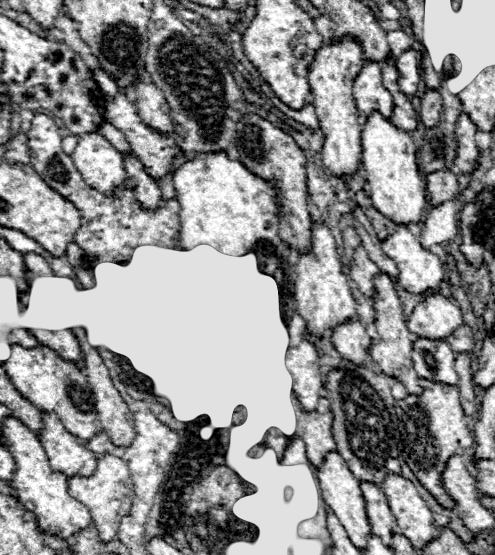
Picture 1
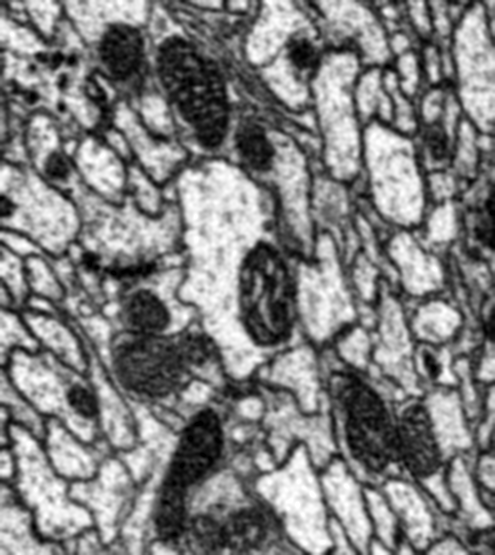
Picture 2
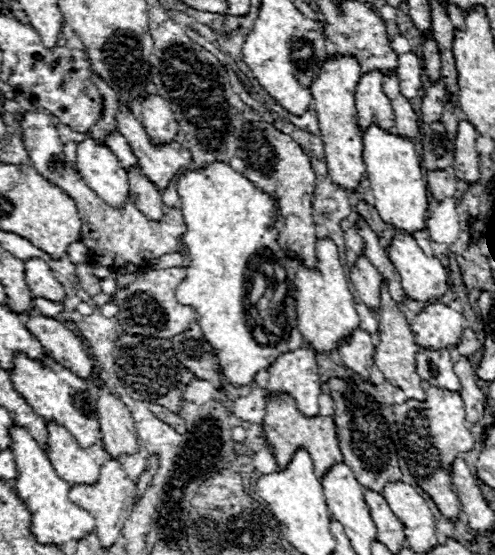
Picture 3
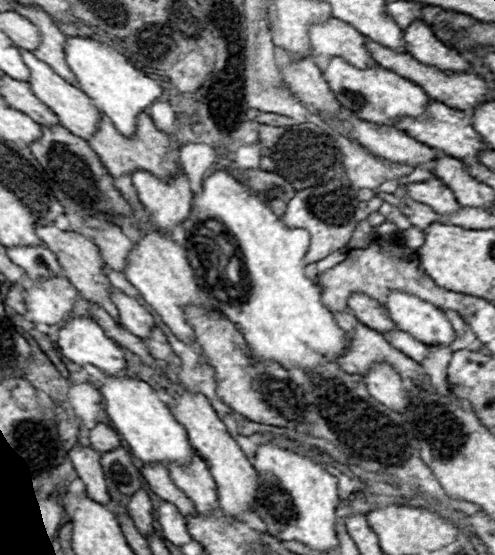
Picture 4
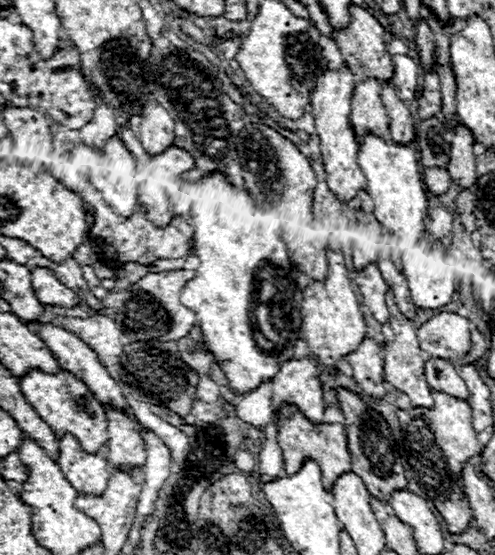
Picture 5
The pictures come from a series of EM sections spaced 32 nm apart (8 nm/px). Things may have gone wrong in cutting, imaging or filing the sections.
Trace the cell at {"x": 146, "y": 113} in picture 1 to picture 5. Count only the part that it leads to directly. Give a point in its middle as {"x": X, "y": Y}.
{"x": 157, "y": 128}

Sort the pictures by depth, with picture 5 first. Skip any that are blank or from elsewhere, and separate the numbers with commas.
5, 4, 3, 2, 1

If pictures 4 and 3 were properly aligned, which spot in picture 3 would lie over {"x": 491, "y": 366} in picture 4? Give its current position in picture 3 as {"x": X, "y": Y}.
{"x": 55, "y": 104}

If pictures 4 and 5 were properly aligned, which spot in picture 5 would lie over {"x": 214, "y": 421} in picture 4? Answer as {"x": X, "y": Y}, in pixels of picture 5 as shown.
{"x": 327, "y": 155}

